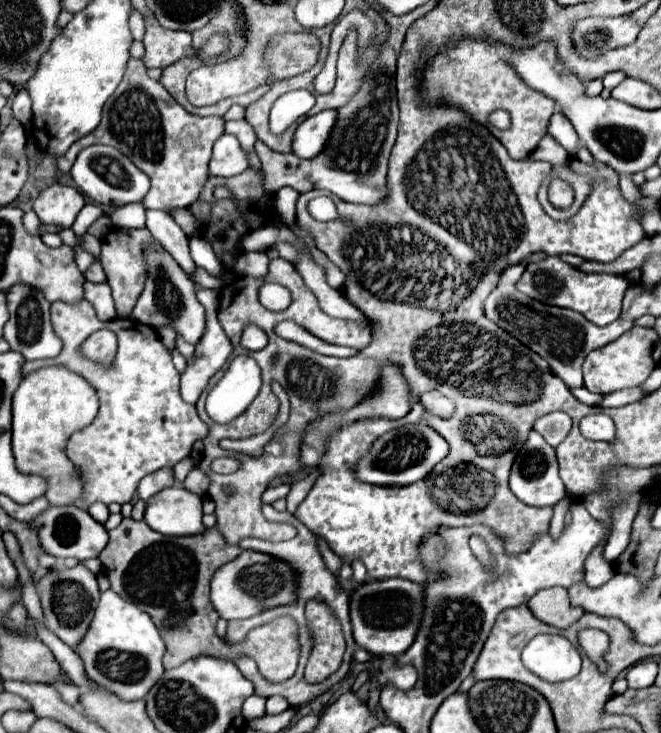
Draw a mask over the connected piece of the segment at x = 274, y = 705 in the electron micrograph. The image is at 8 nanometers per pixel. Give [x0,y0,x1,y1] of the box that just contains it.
[266,696,289,714]

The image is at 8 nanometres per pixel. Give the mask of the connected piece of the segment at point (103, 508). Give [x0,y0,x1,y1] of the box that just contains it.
[88,502,110,524]

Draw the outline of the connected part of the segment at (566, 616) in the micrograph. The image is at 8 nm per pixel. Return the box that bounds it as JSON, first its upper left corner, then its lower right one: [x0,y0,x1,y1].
[526,586,586,628]

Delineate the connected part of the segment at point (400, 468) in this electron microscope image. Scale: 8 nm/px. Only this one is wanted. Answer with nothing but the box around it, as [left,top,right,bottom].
[358,424,448,486]

